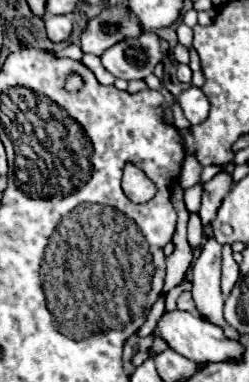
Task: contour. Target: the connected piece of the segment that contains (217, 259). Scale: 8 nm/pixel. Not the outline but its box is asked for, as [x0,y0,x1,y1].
[193,238,225,326]

